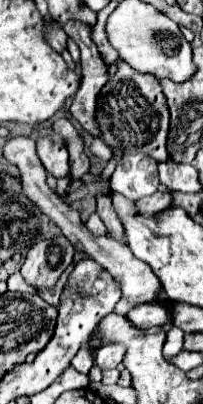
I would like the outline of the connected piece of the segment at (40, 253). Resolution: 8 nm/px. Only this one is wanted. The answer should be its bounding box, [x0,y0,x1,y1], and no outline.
[20,237,74,291]

